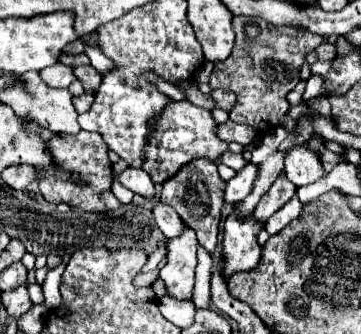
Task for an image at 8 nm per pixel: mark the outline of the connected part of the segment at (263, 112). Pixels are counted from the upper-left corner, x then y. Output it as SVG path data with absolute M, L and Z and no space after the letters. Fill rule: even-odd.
M233 17L233 29L237 39L229 59L215 63L211 73L213 89L231 89L237 95L237 103L229 113L231 121L251 125L261 135L279 127L279 119L285 119L285 129L293 127L295 119L287 119L291 105L285 95L299 83L299 69L305 63L305 55L321 43L321 37L307 31L293 31L293 27L269 27L263 19L241 17Z

